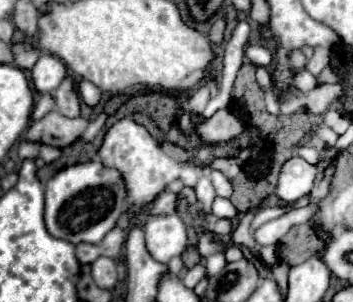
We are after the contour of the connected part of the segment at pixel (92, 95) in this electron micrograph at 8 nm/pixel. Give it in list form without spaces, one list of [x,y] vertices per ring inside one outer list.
[[[81,81],[81,83],[77,85],[77,91],[79,91],[79,97],[81,97],[89,107],[95,107],[95,105],[99,103],[101,91],[99,91],[93,83],[89,83],[89,81]]]

